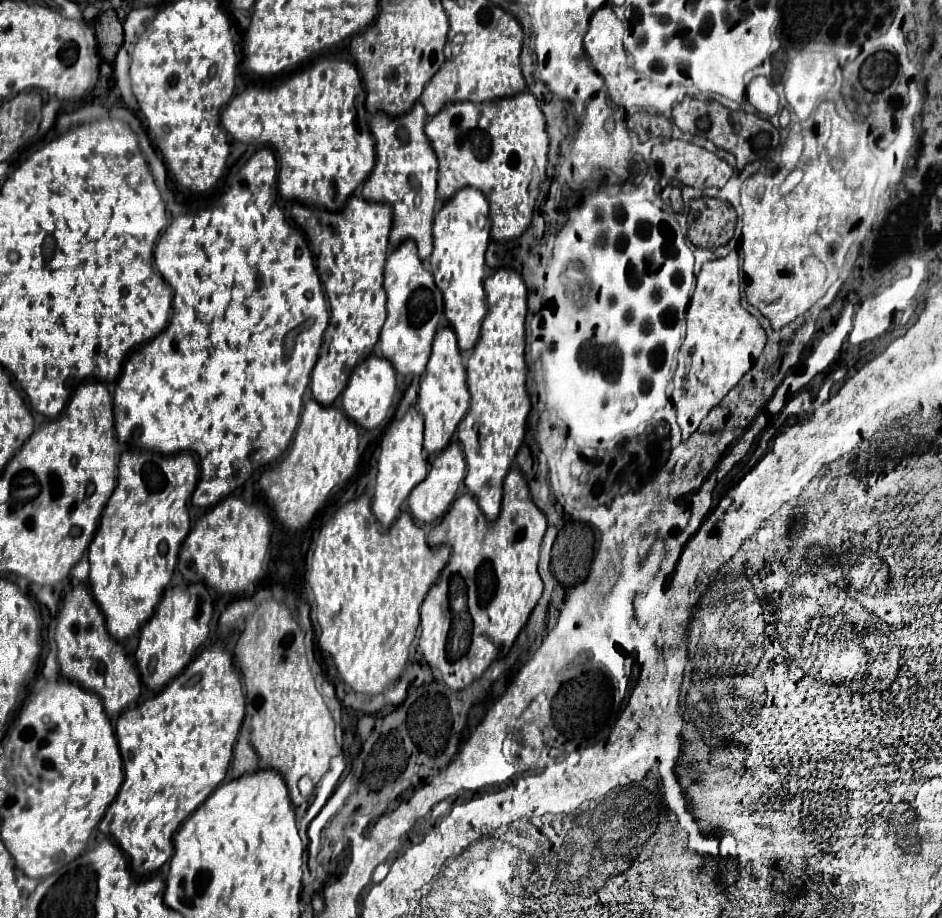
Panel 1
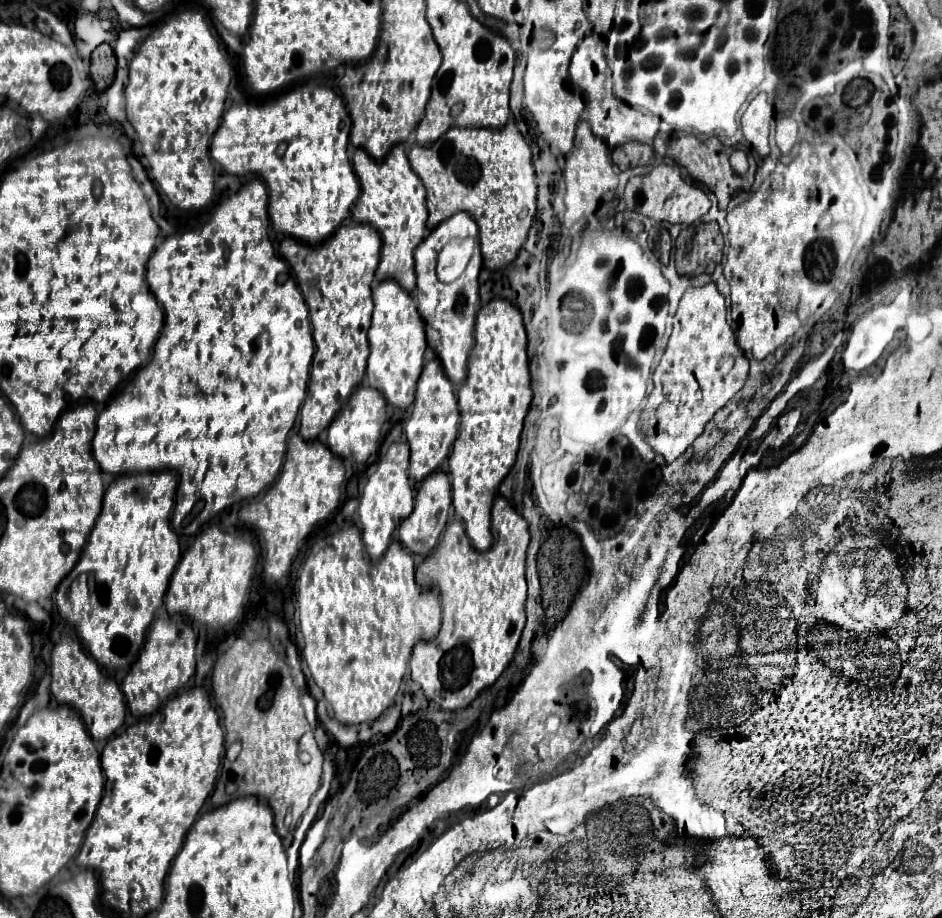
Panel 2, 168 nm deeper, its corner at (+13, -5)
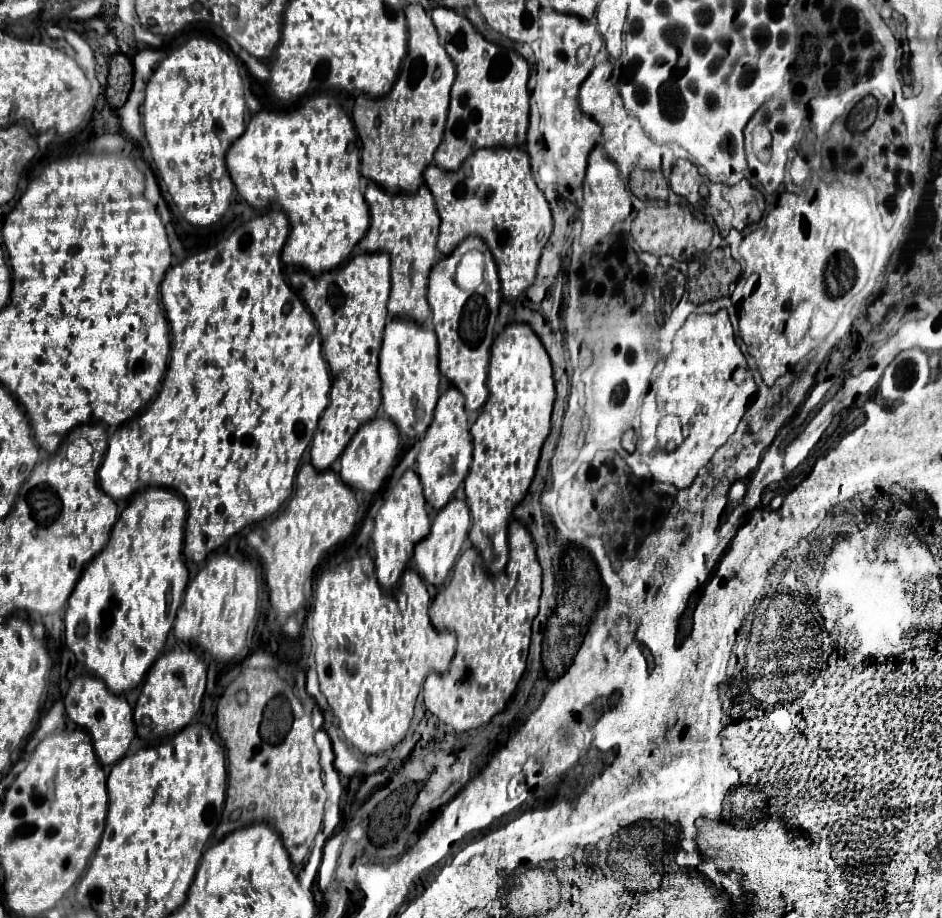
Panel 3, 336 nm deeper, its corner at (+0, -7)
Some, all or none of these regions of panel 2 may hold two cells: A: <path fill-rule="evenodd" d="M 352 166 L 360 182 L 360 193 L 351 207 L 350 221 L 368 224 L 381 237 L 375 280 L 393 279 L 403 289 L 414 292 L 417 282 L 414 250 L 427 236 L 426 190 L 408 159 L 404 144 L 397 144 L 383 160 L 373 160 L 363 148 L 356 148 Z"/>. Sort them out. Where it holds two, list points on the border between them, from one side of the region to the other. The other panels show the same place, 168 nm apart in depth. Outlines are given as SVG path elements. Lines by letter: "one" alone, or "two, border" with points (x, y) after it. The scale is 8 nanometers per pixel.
A: one

